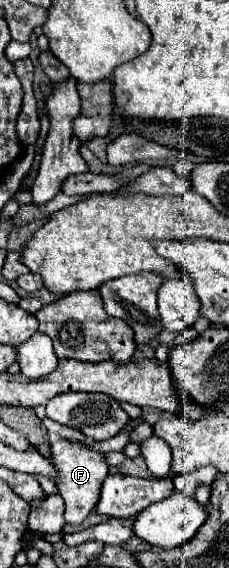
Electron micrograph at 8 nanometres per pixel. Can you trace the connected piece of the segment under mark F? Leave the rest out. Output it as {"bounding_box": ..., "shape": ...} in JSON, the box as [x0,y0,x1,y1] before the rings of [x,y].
{"bounding_box":[51,438,109,524],"shape":[[[59,438],[51,444],[51,454],[53,454],[51,462],[55,464],[55,468],[59,468],[57,488],[65,500],[65,520],[67,520],[67,524],[81,524],[85,520],[85,516],[89,512],[93,512],[99,502],[101,484],[103,484],[105,476],[109,474],[107,458],[105,458],[105,454],[91,450],[81,442],[71,442],[65,438]]]}

